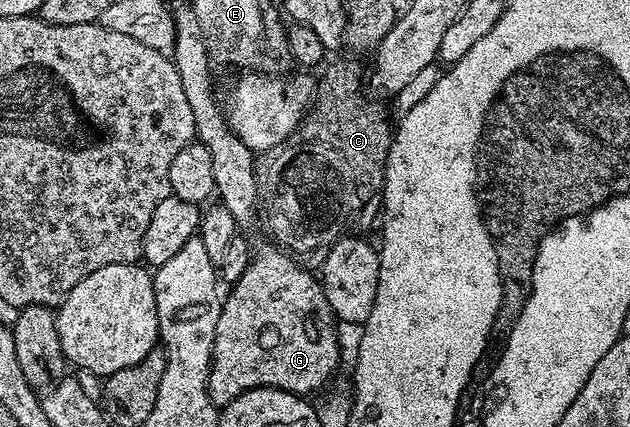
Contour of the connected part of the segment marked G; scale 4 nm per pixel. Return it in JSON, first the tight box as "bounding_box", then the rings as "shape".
{"bounding_box":[208,244,342,408],"shape":[[[265,244],[253,251],[248,268],[244,272],[244,276],[240,276],[238,282],[233,283],[229,287],[230,295],[227,293],[222,299],[222,311],[220,312],[220,320],[216,320],[216,340],[214,341],[214,351],[212,352],[212,360],[210,361],[210,375],[208,376],[208,396],[213,400],[214,405],[221,408],[229,404],[232,400],[236,400],[236,396],[240,396],[244,392],[248,392],[252,388],[280,388],[284,392],[292,392],[303,396],[311,396],[317,390],[322,390],[330,382],[330,377],[337,372],[340,367],[340,359],[342,353],[338,347],[338,322],[334,317],[334,312],[324,292],[322,291],[322,283],[317,277],[314,278],[309,269],[303,268],[294,261],[284,250],[273,244]]]}

